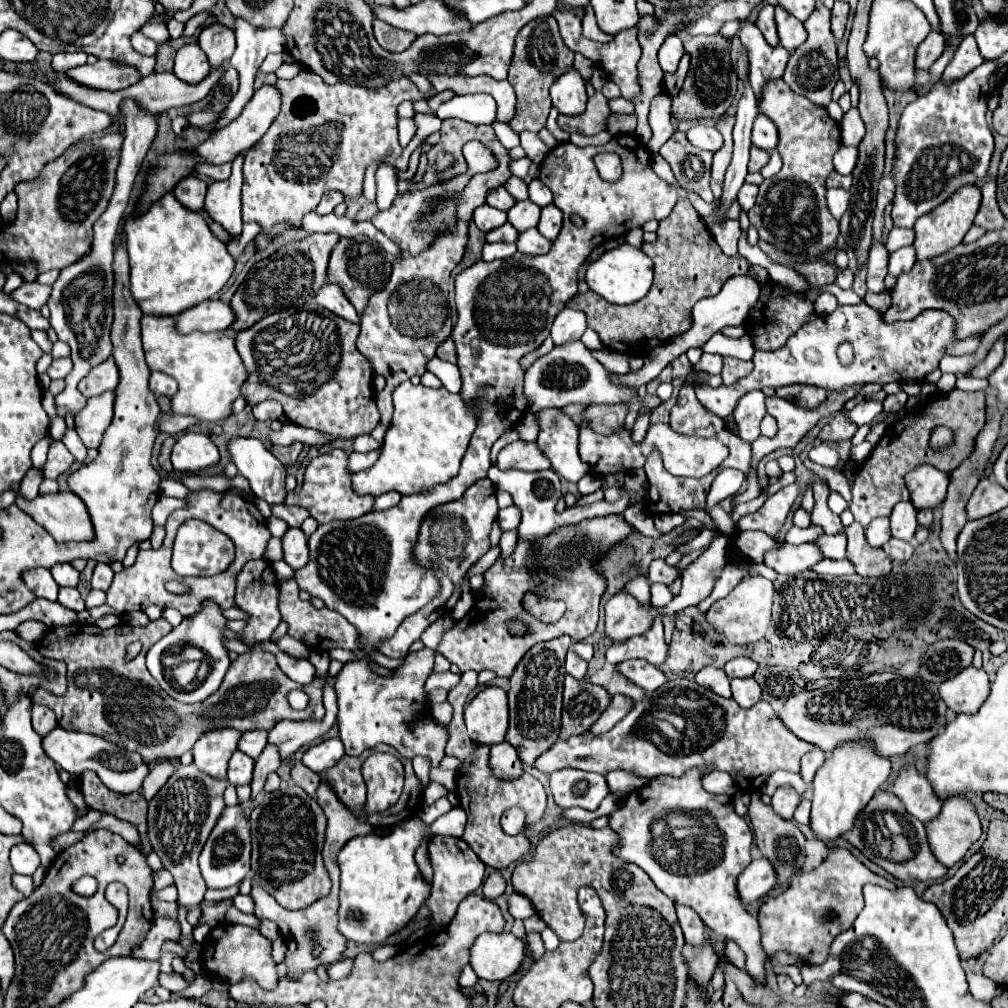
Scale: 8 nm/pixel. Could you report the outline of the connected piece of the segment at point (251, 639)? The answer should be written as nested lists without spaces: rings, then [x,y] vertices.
[[[257,559],[257,561],[249,561],[243,565],[243,569],[237,575],[235,607],[239,607],[241,611],[245,611],[249,615],[247,627],[239,633],[239,639],[245,645],[255,645],[259,641],[267,641],[271,637],[271,633],[275,631],[275,627],[279,625],[281,615],[277,609],[277,595],[279,595],[279,587],[277,587],[275,571],[267,559]]]

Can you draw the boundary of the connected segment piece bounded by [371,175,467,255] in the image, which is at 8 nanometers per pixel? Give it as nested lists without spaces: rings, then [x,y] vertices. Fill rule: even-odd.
[[[459,175],[453,177],[447,183],[439,183],[415,193],[403,193],[397,195],[397,199],[393,201],[393,205],[385,211],[377,211],[371,217],[371,223],[383,231],[387,237],[391,237],[403,251],[411,253],[411,255],[419,255],[423,249],[427,249],[431,245],[431,241],[445,231],[447,227],[455,225],[455,193],[461,191],[467,183],[467,175]]]

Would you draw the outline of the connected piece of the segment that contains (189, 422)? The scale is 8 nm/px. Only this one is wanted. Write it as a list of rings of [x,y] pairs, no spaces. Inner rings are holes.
[[[157,397],[157,403],[161,409],[162,420],[160,431],[167,435],[175,435],[181,431],[187,431],[195,425],[199,425],[199,419],[189,415],[171,415],[171,399],[169,397]]]

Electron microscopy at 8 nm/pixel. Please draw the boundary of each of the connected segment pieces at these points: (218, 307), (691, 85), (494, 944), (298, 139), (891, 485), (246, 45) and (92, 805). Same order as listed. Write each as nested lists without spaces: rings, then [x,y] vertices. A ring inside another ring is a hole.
[[[207,299],[197,307],[191,307],[175,317],[177,329],[181,333],[191,331],[225,331],[235,321],[235,313],[231,305],[223,303],[221,299]]]
[[[721,33],[715,35],[695,35],[685,39],[685,53],[691,55],[691,67],[687,79],[681,87],[681,93],[673,97],[671,113],[677,121],[705,117],[705,119],[719,119],[733,103],[737,93],[737,75],[729,55],[729,39]]]
[[[483,933],[473,943],[469,965],[481,979],[503,981],[517,971],[523,951],[523,941],[513,933]]]
[[[301,71],[289,81],[277,79],[275,87],[281,93],[281,113],[257,145],[245,153],[243,161],[243,223],[257,221],[263,231],[285,219],[299,223],[305,213],[317,207],[321,195],[331,189],[341,191],[345,197],[359,197],[367,165],[383,155],[401,153],[401,145],[397,141],[397,107],[407,99],[419,101],[429,97],[409,79],[389,81],[381,89],[365,89],[361,85],[345,83],[325,85],[321,77],[311,71]],[[335,125],[339,127],[339,143],[335,143]]]
[[[953,389],[949,393],[935,391],[933,397],[925,399],[921,409],[907,411],[905,417],[901,417],[897,423],[891,423],[865,463],[855,467],[855,479],[851,483],[853,499],[849,503],[849,511],[863,527],[867,527],[875,517],[889,517],[895,503],[909,501],[909,491],[903,477],[919,463],[931,463],[933,467],[951,473],[969,457],[971,445],[985,425],[985,393],[967,393],[959,389]],[[939,425],[945,425],[953,431],[953,443],[945,449],[935,451],[933,447],[929,447],[929,437]]]
[[[241,17],[235,19],[235,37],[237,37],[237,49],[235,49],[235,53],[233,53],[233,57],[231,57],[229,63],[231,63],[231,67],[235,67],[239,71],[241,85],[239,85],[239,91],[235,93],[235,97],[229,101],[227,109],[223,111],[223,115],[217,119],[215,129],[221,129],[227,123],[231,123],[241,113],[241,109],[245,107],[245,103],[253,97],[253,81],[255,81],[257,69],[263,63],[263,59],[269,53],[281,53],[281,51],[285,51],[285,35],[281,33],[281,29],[257,29],[257,27],[253,27],[251,23],[247,23]]]
[[[87,771],[79,775],[79,791],[85,797],[85,803],[89,809],[99,811],[99,813],[109,813],[115,815],[117,819],[123,821],[133,821],[137,817],[137,831],[139,831],[139,843],[137,849],[143,855],[151,853],[151,845],[147,839],[147,801],[141,791],[131,793],[131,795],[121,795],[111,789],[107,789],[97,773]]]

